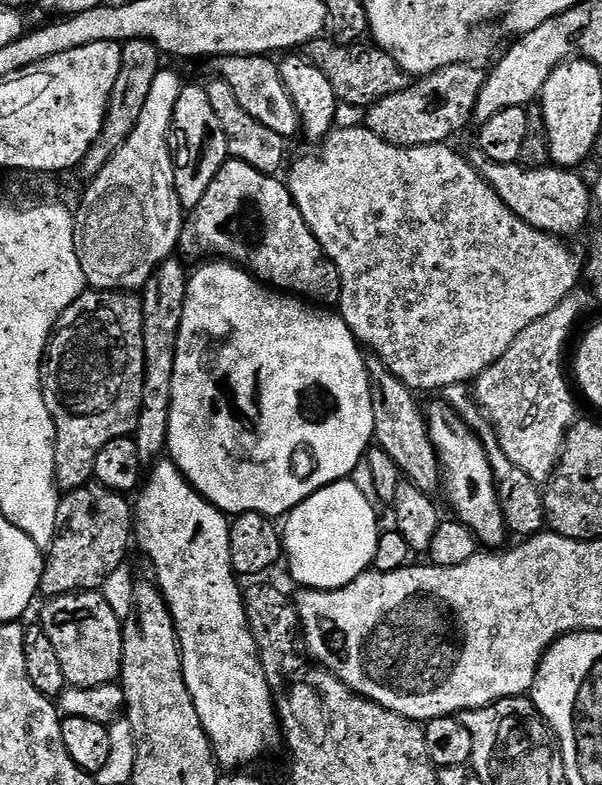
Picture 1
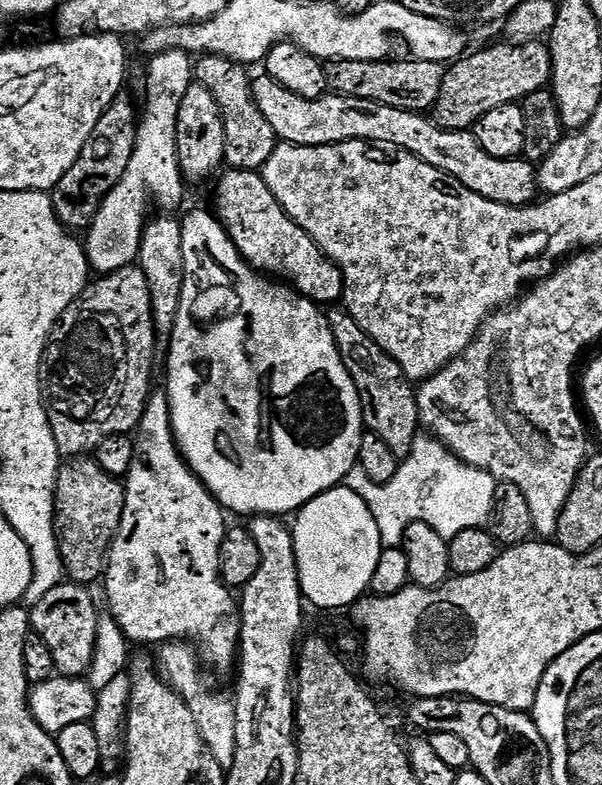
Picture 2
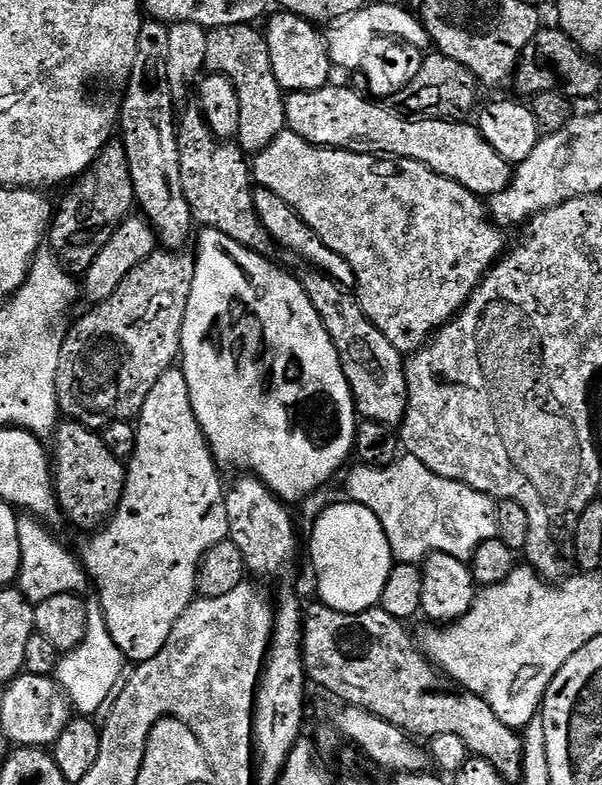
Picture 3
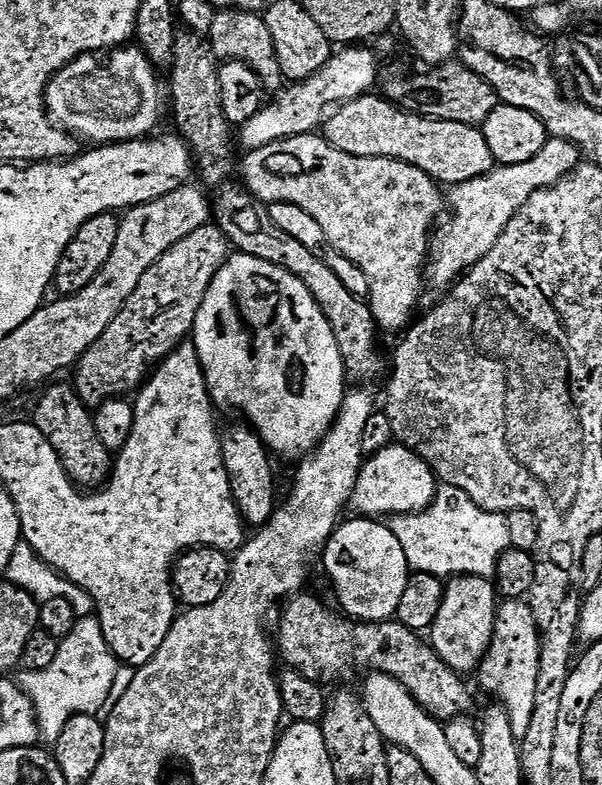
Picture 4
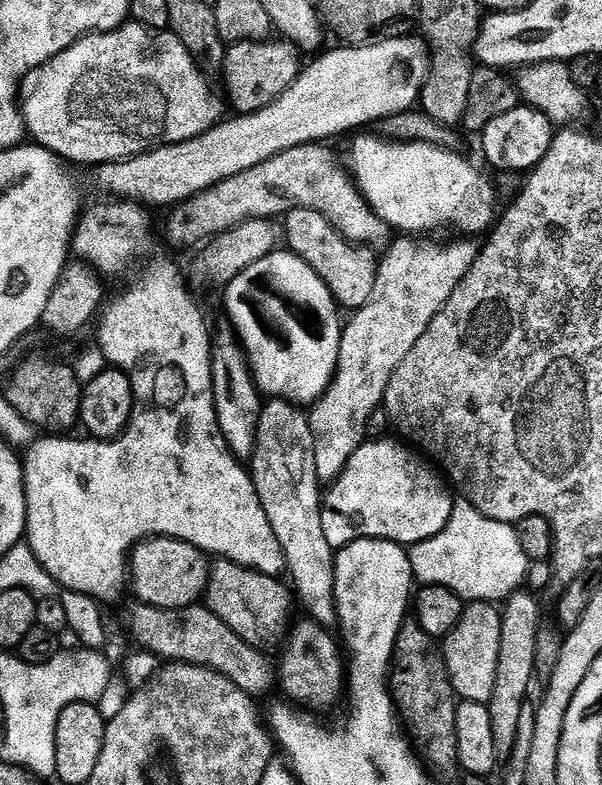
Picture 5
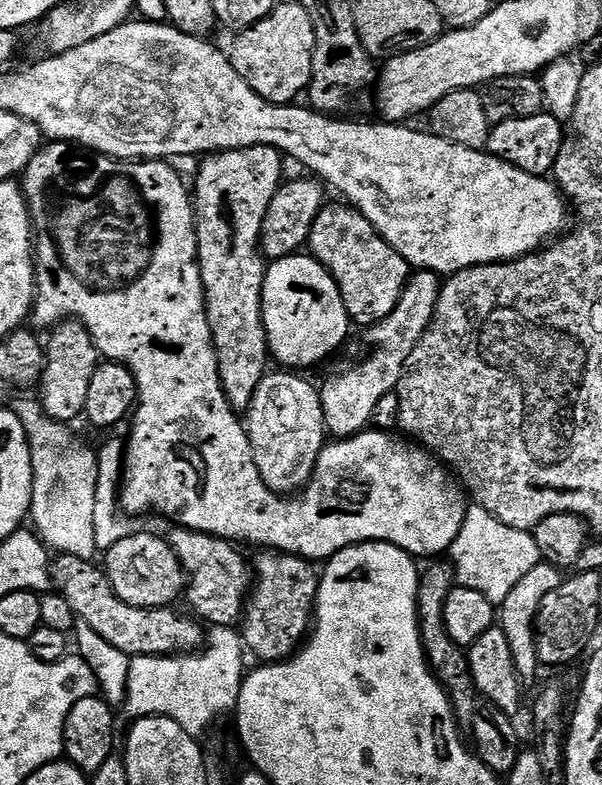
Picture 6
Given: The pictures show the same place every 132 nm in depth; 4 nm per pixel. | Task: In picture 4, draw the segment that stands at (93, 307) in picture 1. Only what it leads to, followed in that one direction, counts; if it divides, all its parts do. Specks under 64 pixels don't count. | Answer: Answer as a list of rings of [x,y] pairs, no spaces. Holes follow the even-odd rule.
[[[209,222],[182,238],[182,242],[170,246],[170,250],[142,274],[138,290],[130,294],[126,306],[122,306],[114,322],[106,326],[106,334],[74,365],[74,387],[84,405],[94,410],[107,400],[127,397],[131,388],[139,389],[160,361],[191,337],[202,298],[206,298],[214,274],[218,274],[229,255],[230,245],[224,231]]]

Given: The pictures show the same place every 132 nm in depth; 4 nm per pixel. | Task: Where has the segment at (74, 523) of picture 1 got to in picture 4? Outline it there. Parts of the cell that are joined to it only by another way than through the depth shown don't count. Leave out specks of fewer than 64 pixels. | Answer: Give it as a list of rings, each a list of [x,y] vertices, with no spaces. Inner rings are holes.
[[[60,382],[49,383],[43,389],[45,392],[37,398],[36,409],[30,416],[31,423],[35,424],[38,430],[42,430],[50,446],[54,446],[73,484],[84,490],[95,489],[112,475],[113,453],[108,452],[106,446],[102,446],[102,441],[98,439],[98,430],[94,430],[93,413],[81,402],[75,387],[71,383],[56,383]]]

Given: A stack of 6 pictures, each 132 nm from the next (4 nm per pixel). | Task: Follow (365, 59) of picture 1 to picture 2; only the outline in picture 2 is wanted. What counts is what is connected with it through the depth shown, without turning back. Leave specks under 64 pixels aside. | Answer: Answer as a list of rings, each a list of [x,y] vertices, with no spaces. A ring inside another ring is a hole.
[[[384,59],[380,61],[333,60],[327,65],[328,87],[335,95],[369,100],[417,114],[435,109],[444,85],[445,65],[438,62]]]

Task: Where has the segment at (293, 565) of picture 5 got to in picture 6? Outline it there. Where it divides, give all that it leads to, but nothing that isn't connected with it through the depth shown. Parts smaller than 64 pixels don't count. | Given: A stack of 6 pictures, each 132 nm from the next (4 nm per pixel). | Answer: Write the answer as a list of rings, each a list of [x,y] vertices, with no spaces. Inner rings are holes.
[[[276,371],[280,372],[267,373],[262,382],[258,384],[258,390],[255,391],[254,398],[251,399],[251,406],[247,410],[244,425],[251,444],[251,454],[262,482],[265,482],[267,488],[272,492],[290,496],[299,493],[311,480],[314,466],[325,446],[328,431],[325,426],[325,416],[322,414],[319,389],[298,377],[301,375],[297,373]]]

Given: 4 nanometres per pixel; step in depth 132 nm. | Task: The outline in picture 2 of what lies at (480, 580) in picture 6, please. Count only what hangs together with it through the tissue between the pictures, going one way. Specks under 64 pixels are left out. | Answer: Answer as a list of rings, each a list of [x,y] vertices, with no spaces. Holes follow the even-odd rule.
[[[420,434],[417,435],[410,454],[399,461],[397,473],[390,482],[376,484],[366,474],[364,468],[355,466],[348,472],[346,486],[351,492],[358,494],[362,502],[366,502],[370,514],[374,514],[374,522],[378,522],[378,534],[384,547],[399,548],[403,545],[406,530],[414,522],[424,522],[426,526],[438,530],[438,534],[442,534],[442,538],[446,541],[453,540],[455,536],[462,534],[462,530],[485,527],[494,516],[498,481],[486,470],[475,468],[466,461],[459,460],[442,440],[436,439],[431,434]]]

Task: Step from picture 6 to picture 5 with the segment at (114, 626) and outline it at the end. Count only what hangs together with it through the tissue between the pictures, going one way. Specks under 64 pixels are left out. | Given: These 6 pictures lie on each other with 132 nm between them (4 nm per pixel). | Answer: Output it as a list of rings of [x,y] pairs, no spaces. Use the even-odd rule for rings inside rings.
[[[138,604],[135,607],[130,616],[130,630],[141,649],[162,660],[212,668],[251,696],[266,694],[277,687],[278,672],[275,663],[266,656],[268,654],[239,638],[207,605],[156,608]]]

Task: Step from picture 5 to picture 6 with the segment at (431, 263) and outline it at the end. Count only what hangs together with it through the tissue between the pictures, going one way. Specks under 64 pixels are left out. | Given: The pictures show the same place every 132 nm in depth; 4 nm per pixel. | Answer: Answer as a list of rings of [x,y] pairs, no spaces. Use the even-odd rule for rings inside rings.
[[[413,271],[394,310],[390,310],[390,314],[386,314],[382,322],[367,329],[368,340],[372,343],[372,353],[361,364],[330,377],[319,389],[325,426],[333,437],[347,438],[365,431],[371,425],[371,414],[374,413],[378,402],[386,394],[395,392],[414,346],[418,346],[422,334],[434,318],[441,287],[442,280],[437,273]]]

